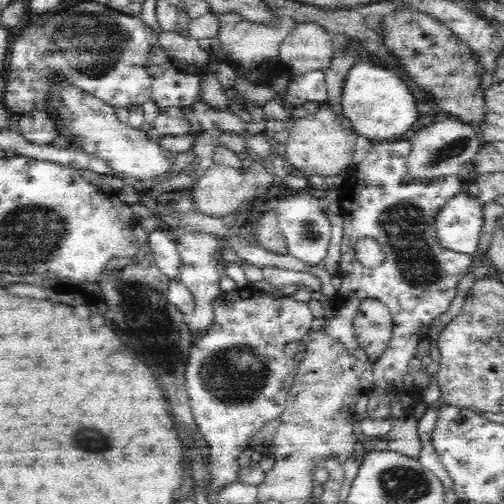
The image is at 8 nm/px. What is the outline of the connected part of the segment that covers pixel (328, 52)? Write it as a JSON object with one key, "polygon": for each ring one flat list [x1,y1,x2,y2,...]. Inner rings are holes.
{"polygon":[[312,21,297,23,279,47,279,60,290,69,290,75,298,77,313,70,325,71,332,57,331,34]]}

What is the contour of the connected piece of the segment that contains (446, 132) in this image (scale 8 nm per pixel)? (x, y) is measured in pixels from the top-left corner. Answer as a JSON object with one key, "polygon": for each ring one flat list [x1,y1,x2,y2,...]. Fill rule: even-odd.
{"polygon":[[456,118,434,122,430,126,424,126,412,139,410,154,406,160,408,173,422,178,456,175,464,163,470,164,484,143,478,128,472,123]]}

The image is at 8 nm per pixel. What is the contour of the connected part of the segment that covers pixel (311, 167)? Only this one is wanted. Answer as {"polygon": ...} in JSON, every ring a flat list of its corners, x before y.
{"polygon":[[320,101,316,112,307,113,293,121,293,126,282,150,286,164,297,168,301,176,335,175,350,166,357,137,350,119,346,115,342,112,336,114,326,101]]}

